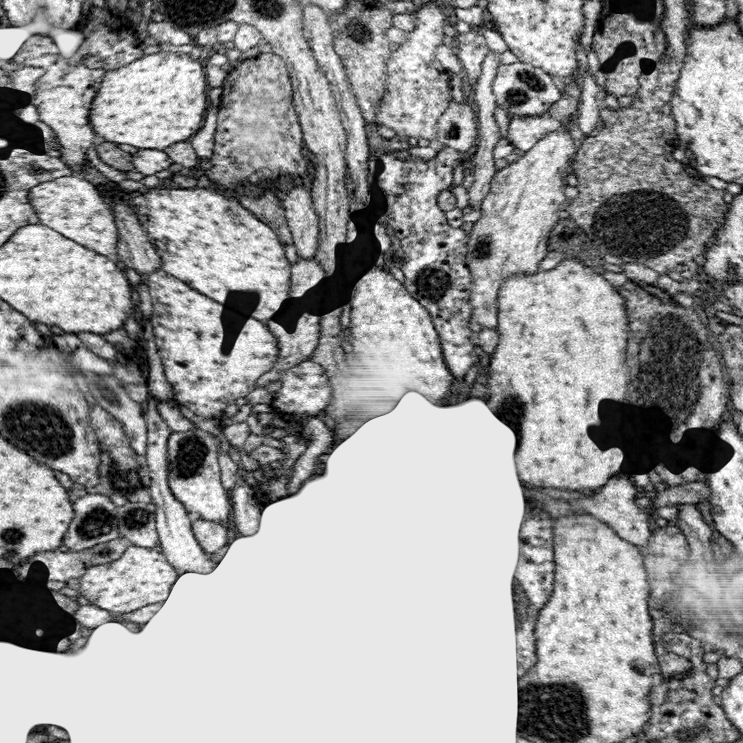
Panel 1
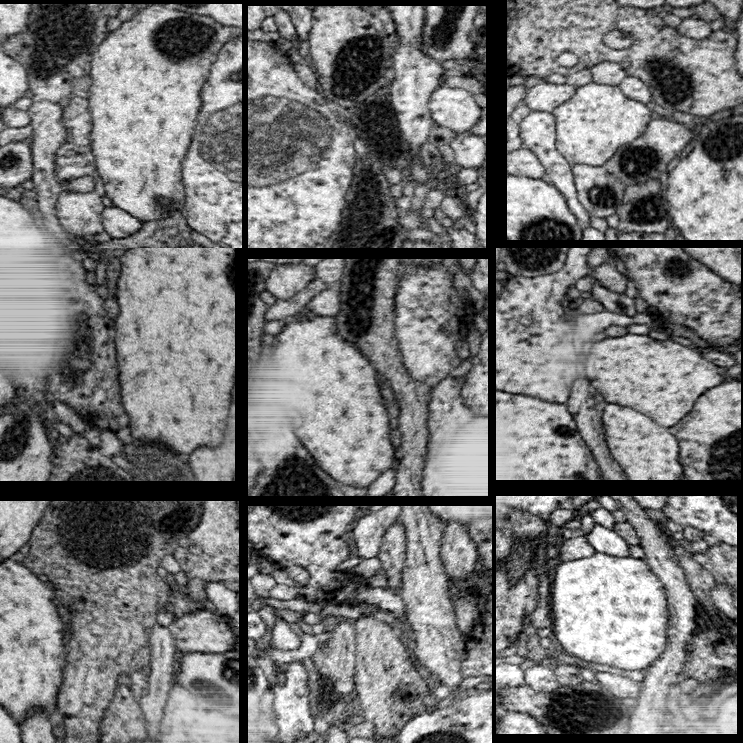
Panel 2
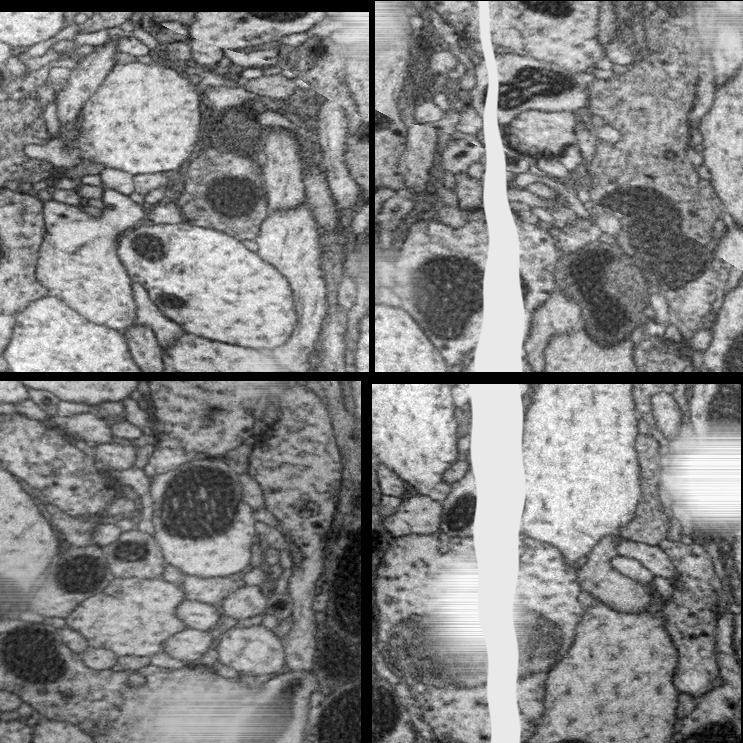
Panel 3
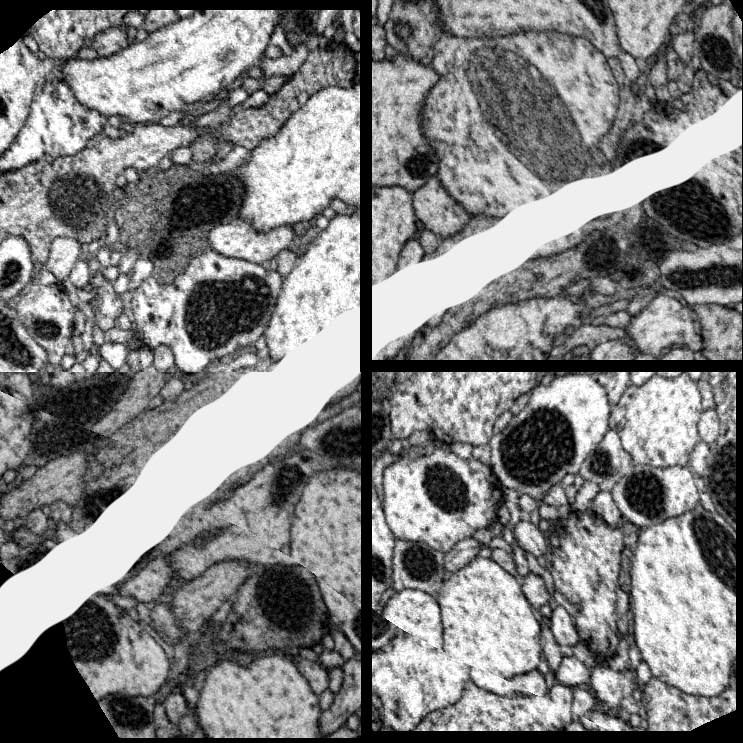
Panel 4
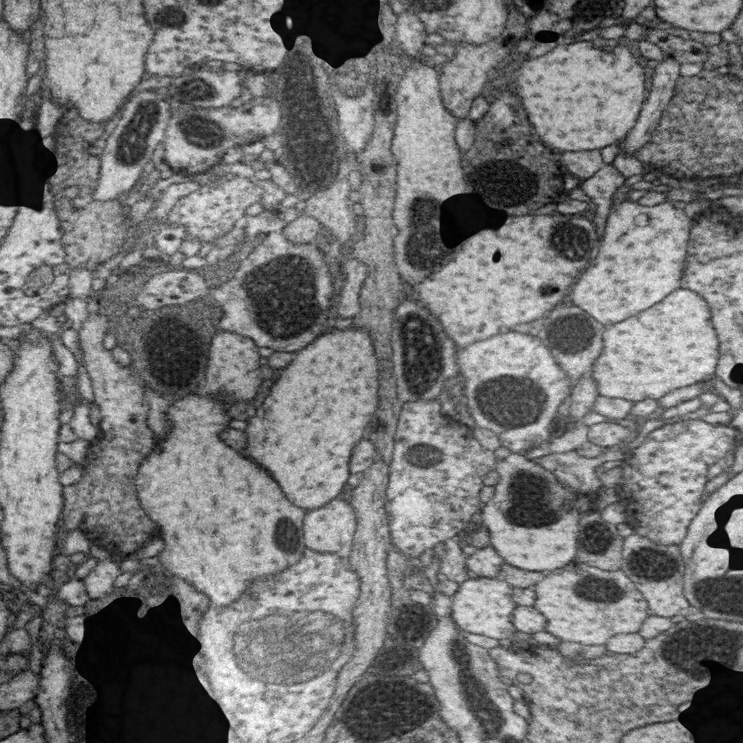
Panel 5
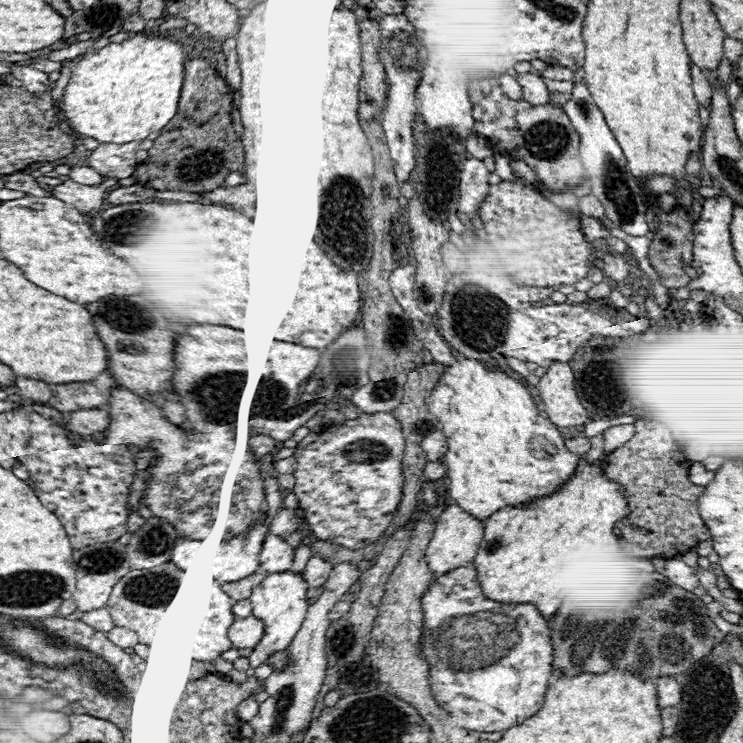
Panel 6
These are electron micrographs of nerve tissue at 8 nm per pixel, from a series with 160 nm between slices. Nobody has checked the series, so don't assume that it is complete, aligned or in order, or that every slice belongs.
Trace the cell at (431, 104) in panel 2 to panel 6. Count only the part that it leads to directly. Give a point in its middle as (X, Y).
(280, 599)

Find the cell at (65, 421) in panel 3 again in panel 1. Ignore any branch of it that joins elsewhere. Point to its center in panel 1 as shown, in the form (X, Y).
(111, 395)

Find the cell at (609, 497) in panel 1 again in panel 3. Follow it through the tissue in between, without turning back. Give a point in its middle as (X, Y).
(654, 558)

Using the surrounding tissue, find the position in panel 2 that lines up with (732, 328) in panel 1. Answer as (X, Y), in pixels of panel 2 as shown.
(11, 397)

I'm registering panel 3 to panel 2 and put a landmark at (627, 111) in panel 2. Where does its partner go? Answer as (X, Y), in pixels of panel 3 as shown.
(84, 621)

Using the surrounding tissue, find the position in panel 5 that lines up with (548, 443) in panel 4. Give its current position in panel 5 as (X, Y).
(536, 504)

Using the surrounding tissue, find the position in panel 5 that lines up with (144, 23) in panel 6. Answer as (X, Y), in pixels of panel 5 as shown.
(558, 27)

